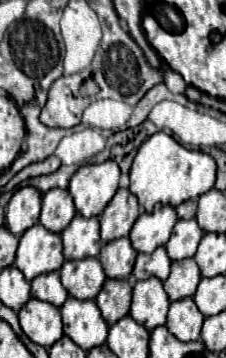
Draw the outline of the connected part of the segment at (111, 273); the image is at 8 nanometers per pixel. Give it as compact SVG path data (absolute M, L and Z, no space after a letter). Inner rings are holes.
M118 238L108 242L100 250L100 262L108 278L112 280L130 280L134 270L136 250L132 248L128 238Z

